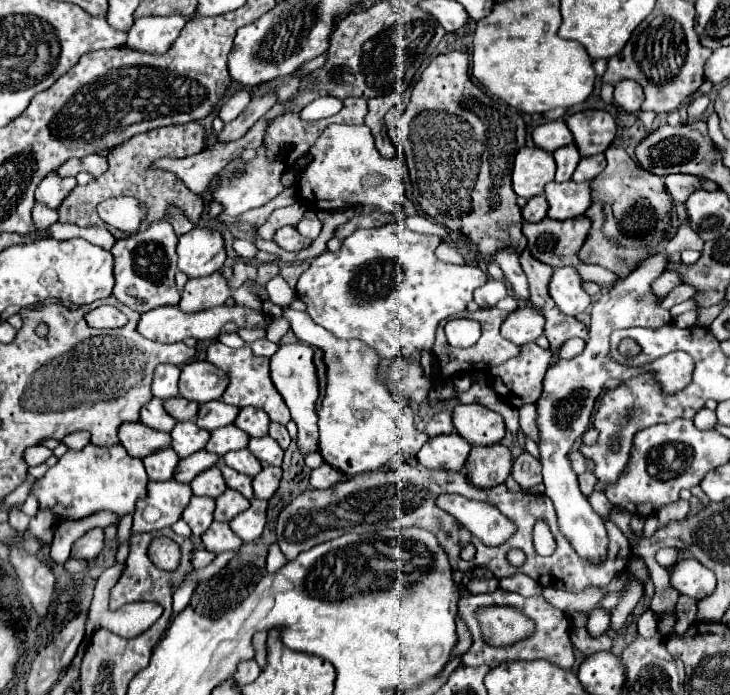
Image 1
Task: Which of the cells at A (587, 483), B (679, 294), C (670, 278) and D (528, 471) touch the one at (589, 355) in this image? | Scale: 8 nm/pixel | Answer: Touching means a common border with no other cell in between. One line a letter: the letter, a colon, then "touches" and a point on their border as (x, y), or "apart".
A: touches (579, 487)
B: touches (661, 304)
C: touches (652, 286)
D: touches (541, 472)

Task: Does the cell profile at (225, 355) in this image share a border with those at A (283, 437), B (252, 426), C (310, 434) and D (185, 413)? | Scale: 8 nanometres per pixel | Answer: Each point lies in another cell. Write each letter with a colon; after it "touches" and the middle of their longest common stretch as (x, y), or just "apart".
A: touches (277, 422)
B: touches (259, 409)
C: touches (277, 390)
D: apart

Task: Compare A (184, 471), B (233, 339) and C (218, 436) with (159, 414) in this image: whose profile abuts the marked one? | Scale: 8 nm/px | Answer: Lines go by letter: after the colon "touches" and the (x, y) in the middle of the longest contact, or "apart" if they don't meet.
A: apart
B: apart
C: apart

